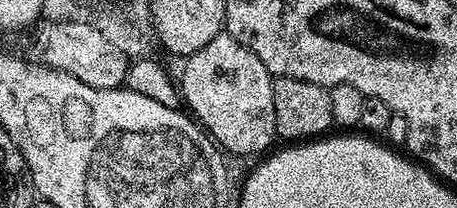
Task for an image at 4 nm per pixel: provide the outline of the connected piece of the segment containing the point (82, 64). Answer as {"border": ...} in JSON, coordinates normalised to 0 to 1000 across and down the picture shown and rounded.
{"border":[[[186,106],[120,111],[83,188],[83,221],[90,264],[85,279],[96,317],[153,351],[171,370],[171,389],[199,418],[241,428],[263,418],[278,385],[282,269],[260,245],[245,197],[234,192],[217,125]]]}

